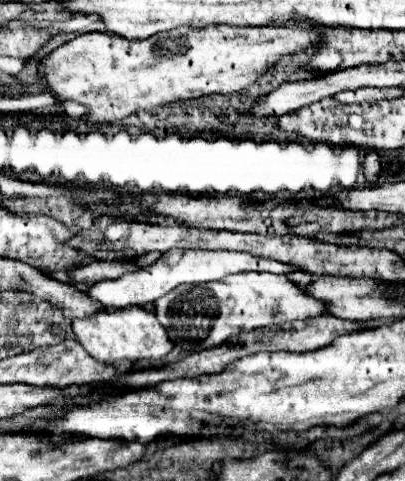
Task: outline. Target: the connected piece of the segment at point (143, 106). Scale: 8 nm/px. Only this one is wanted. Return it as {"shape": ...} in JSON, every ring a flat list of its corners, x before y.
{"shape":[[175,28,171,32,155,34,147,40,129,40,109,32,89,32,59,46,49,58,41,60,39,72,47,88,59,102,75,100,89,108,85,120,115,122,123,120,137,110,153,110,163,104,201,98,207,94,233,94,257,82,265,72,281,62,287,54,297,54,321,44,323,34,311,28]]}

